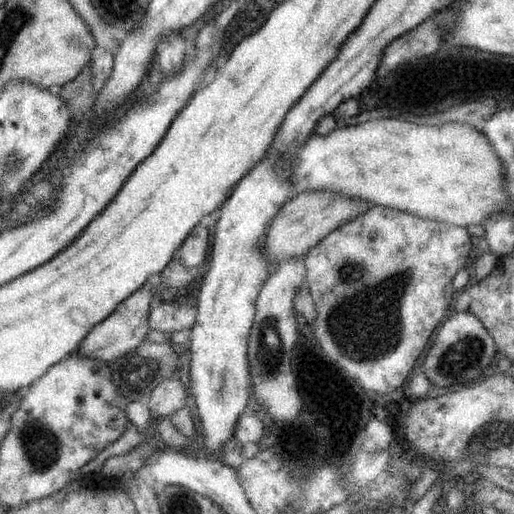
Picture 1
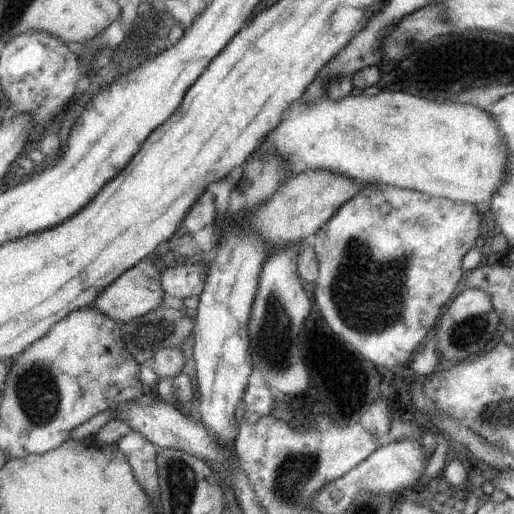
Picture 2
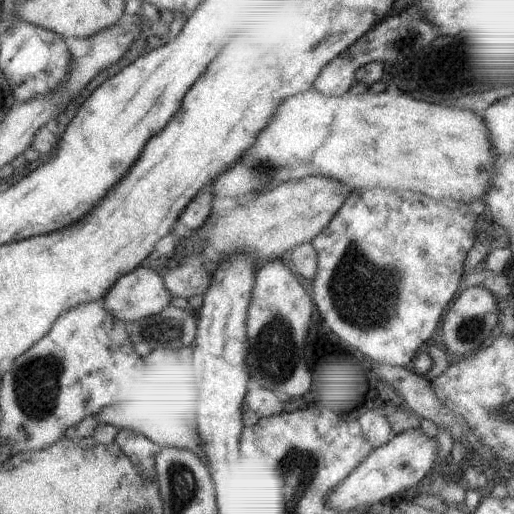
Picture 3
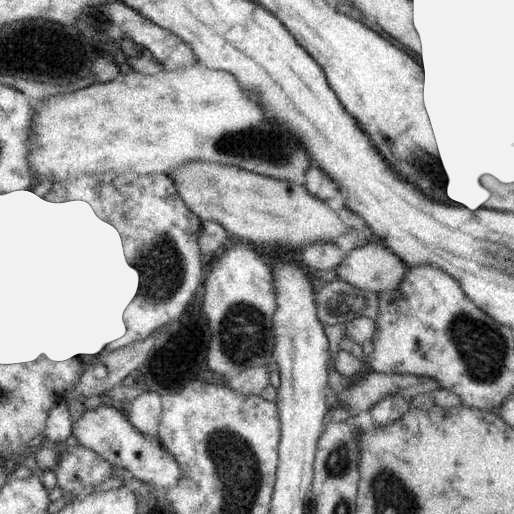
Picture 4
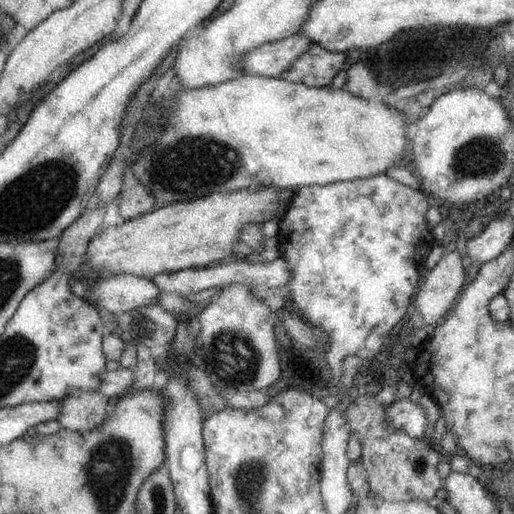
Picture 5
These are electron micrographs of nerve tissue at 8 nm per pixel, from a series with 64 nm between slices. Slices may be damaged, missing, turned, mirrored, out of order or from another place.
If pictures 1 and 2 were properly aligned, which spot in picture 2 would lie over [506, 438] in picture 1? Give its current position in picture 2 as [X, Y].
[507, 418]

